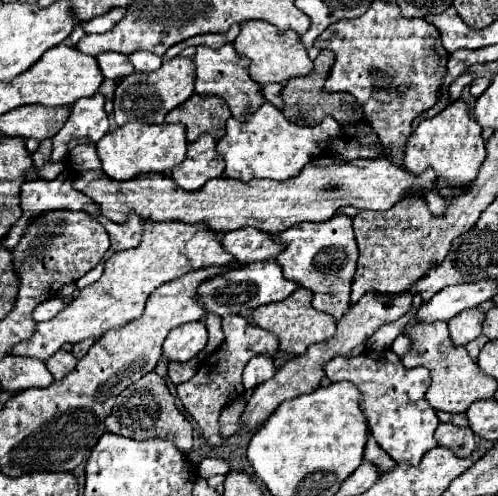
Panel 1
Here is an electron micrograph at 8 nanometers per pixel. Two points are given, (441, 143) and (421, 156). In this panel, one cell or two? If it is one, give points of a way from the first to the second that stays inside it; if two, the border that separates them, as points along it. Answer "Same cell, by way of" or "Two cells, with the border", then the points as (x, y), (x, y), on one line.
Same cell, by way of (432, 152)

